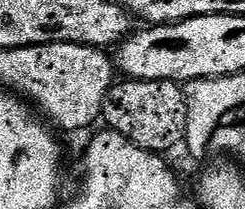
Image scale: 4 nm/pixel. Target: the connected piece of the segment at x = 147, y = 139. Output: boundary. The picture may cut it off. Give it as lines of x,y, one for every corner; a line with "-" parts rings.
129,79
113,82
104,92
102,123
107,130
122,133
134,145
147,151
168,153
171,147
185,142
188,133
188,110
184,88
169,79

